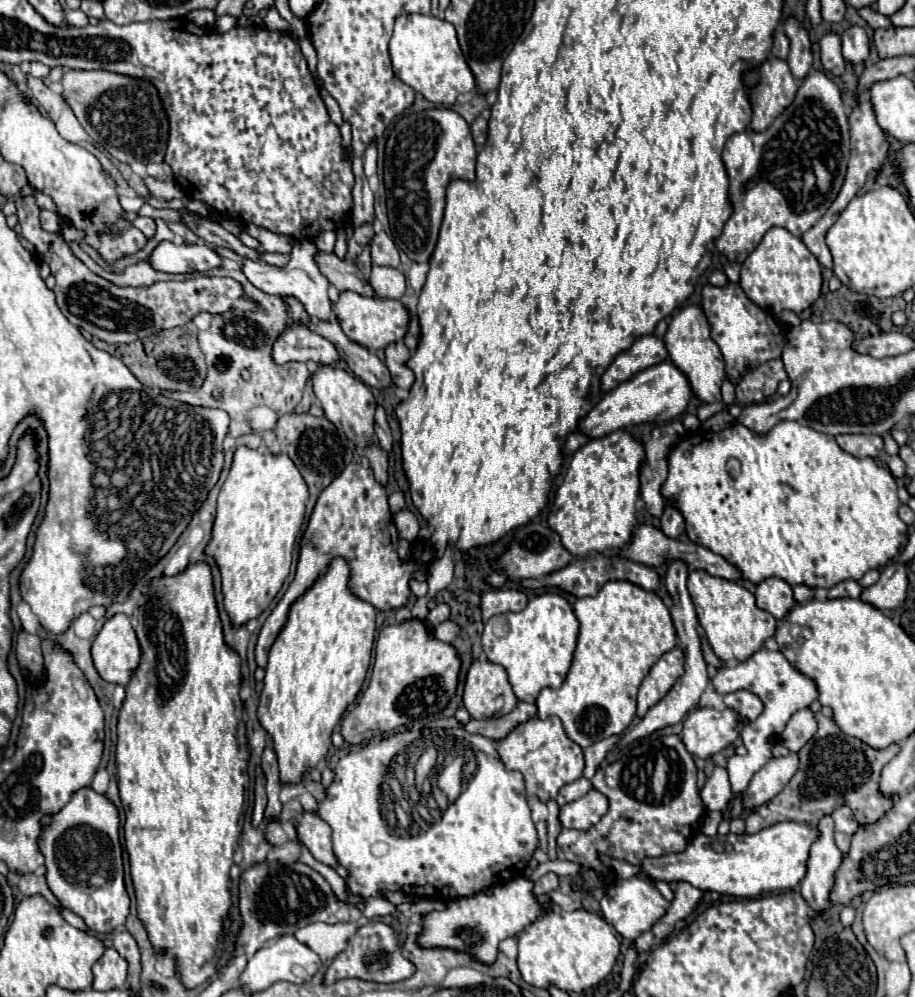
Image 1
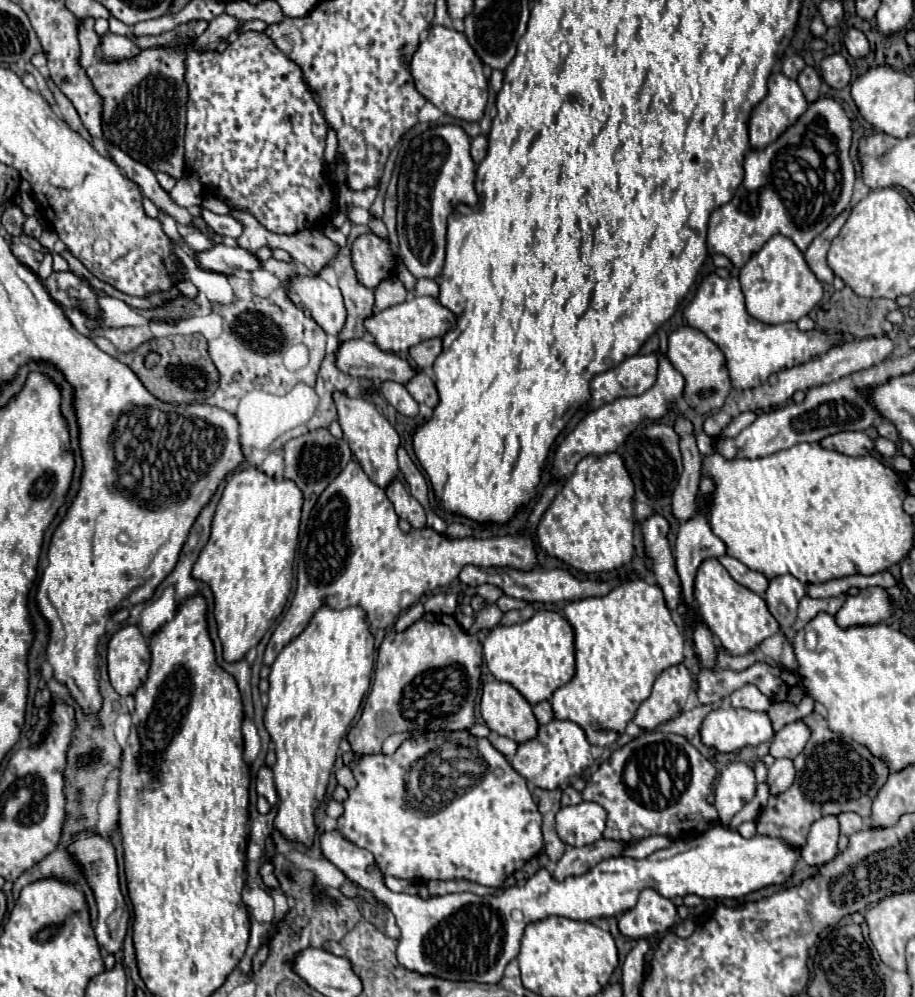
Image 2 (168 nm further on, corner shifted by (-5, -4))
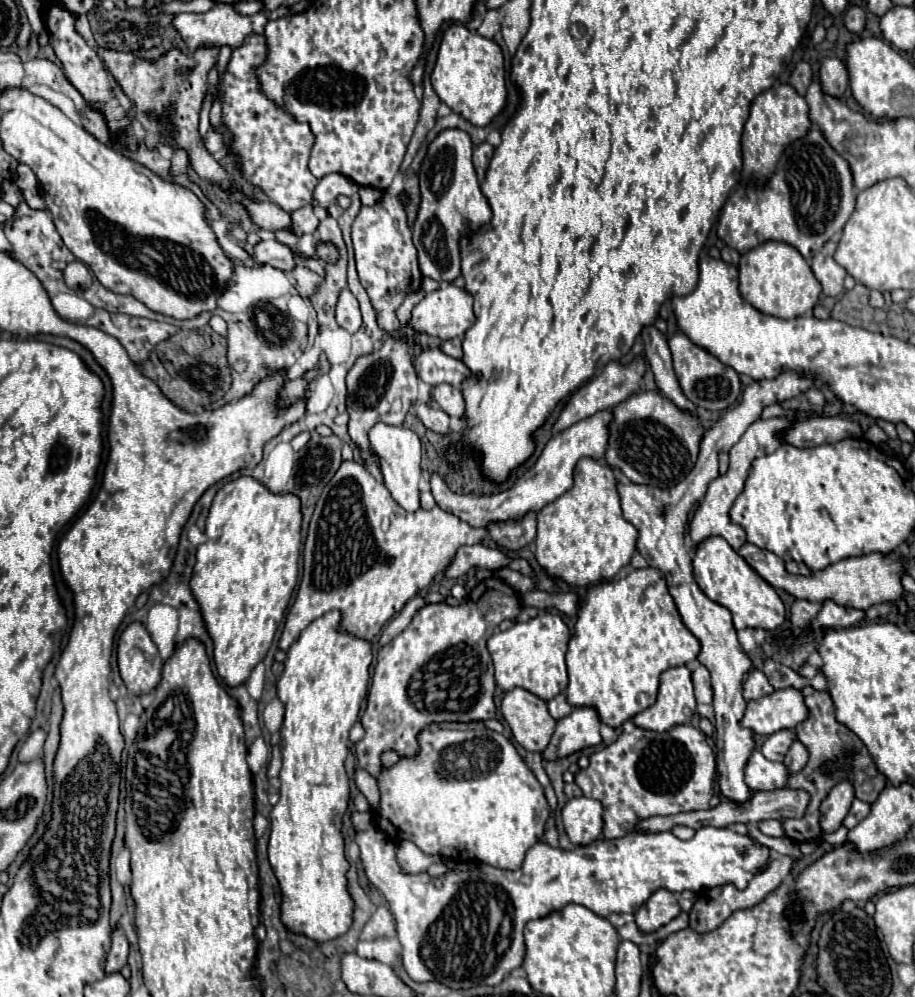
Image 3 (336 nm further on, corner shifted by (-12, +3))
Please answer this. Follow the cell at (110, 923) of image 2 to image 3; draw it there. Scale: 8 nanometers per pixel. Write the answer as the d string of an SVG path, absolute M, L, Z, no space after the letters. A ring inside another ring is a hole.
M116 924L116 928L112 930L112 948L106 958L106 972L120 972L120 968L126 964L126 958L128 958L128 940L122 924Z

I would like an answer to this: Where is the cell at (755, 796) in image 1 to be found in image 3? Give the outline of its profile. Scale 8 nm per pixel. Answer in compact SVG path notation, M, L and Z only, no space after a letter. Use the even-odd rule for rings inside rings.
M796 740L788 750L788 754L784 756L784 766L788 768L790 774L796 774L798 770L802 770L802 766L806 766L806 762L808 762L808 750Z

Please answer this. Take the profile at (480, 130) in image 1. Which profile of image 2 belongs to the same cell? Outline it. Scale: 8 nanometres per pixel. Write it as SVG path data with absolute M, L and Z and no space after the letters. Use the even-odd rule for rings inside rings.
M477 135L471 141L471 159L475 161L475 165L479 165L487 155L487 137L485 135Z

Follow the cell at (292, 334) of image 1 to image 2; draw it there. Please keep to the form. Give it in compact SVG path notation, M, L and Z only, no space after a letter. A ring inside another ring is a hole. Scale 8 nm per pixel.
M353 339L339 345L337 367L343 373L353 377L367 377L373 383L395 381L405 385L417 373L417 365L411 365L411 361L383 351L363 339Z

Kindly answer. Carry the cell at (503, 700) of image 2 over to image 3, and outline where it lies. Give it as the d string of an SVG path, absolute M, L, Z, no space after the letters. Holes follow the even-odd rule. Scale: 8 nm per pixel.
M514 688L504 692L500 710L520 746L528 752L542 752L548 746L556 720L548 714L542 698L524 688Z

